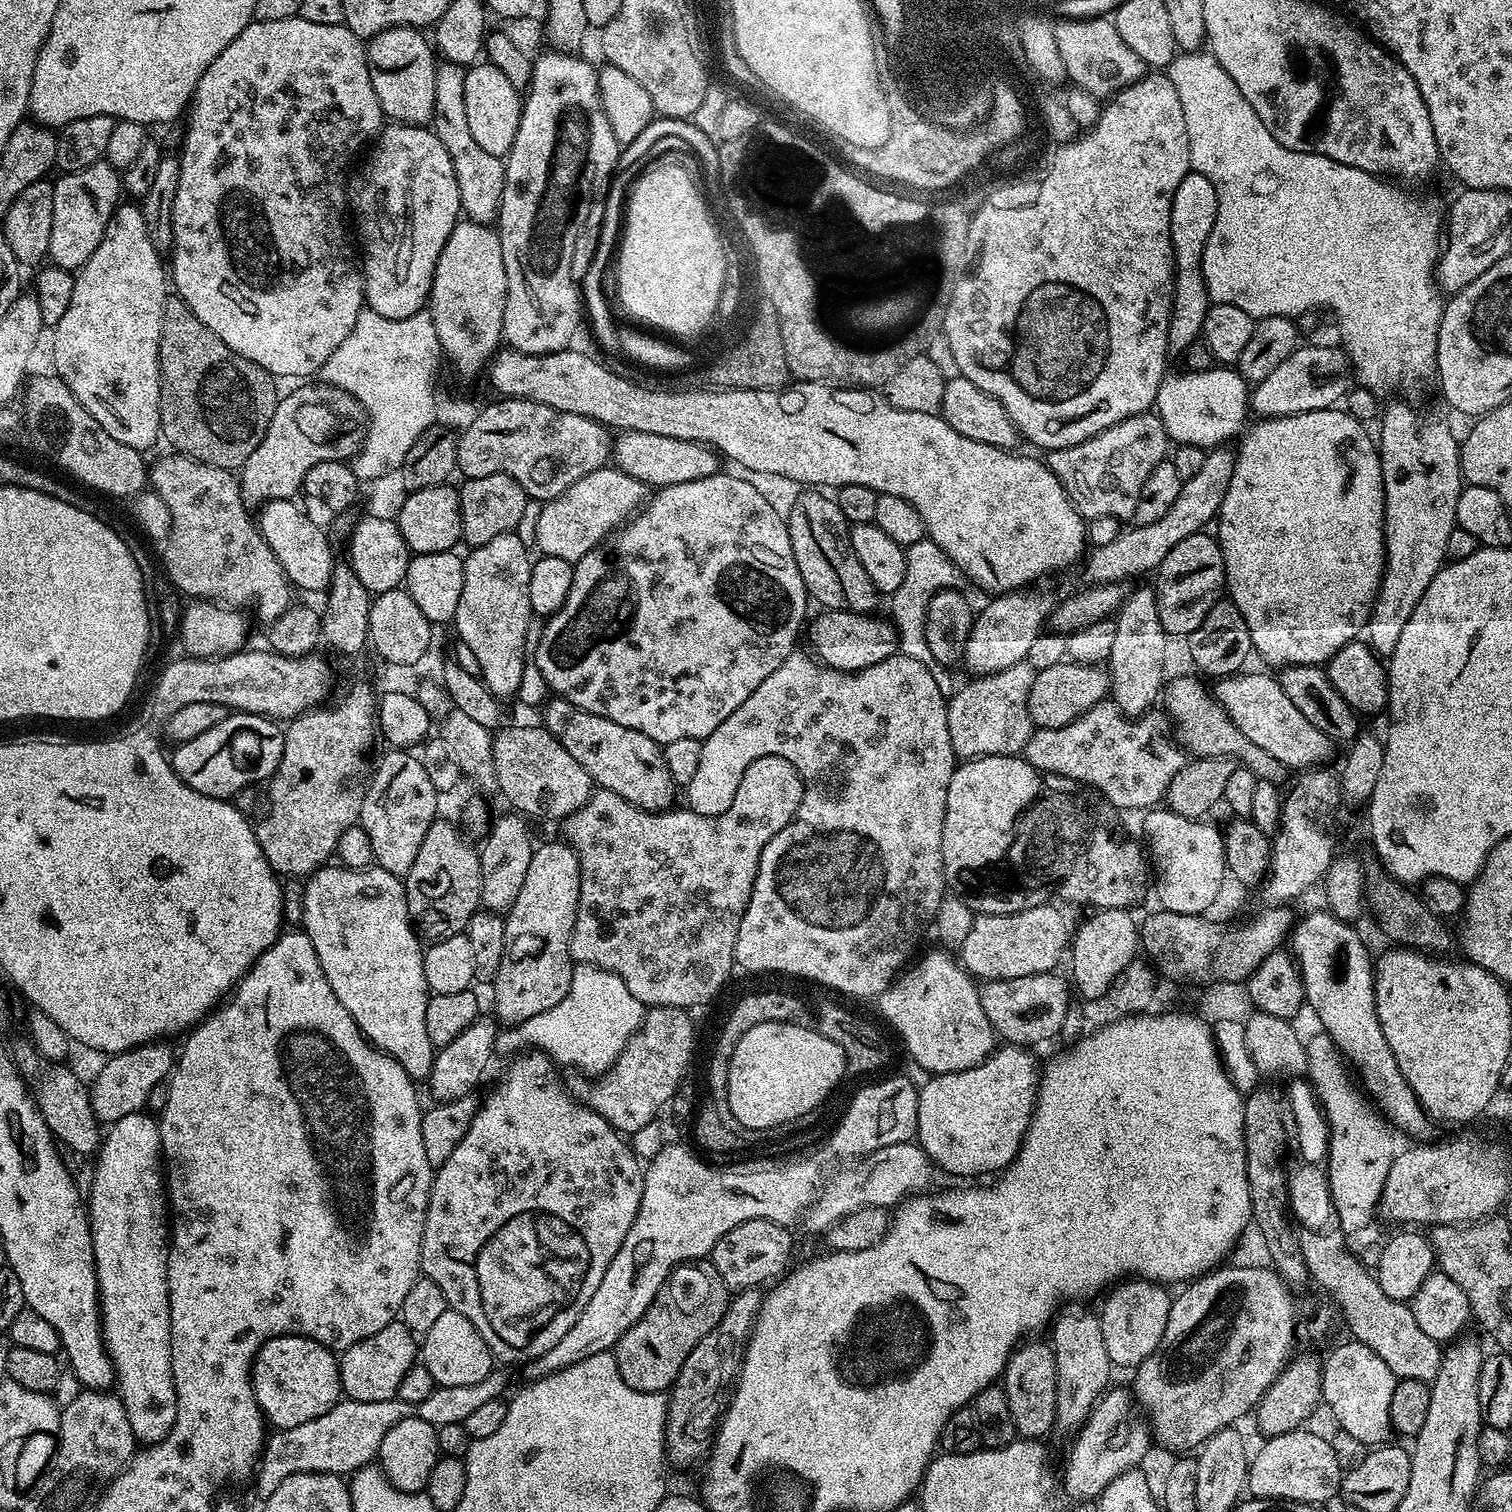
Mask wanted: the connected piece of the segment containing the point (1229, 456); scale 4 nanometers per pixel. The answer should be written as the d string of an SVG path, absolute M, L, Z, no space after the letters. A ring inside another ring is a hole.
M1217 446L1206 451L1206 462L1203 463L1198 474L1194 478L1184 481L1182 490L1178 490L1178 499L1174 506L1158 518L1158 522L1149 524L1136 524L1132 528L1125 527L1114 542L1106 546L1092 548L1087 553L1084 564L1084 576L1089 585L1114 584L1127 581L1127 576L1134 576L1142 572L1155 573L1156 569L1182 542L1182 538L1190 538L1190 534L1203 532L1220 515L1220 507L1226 498L1226 490L1230 490L1230 478L1234 478L1234 466L1236 465L1236 452L1228 449L1228 446ZM1088 560L1088 561L1087 561Z

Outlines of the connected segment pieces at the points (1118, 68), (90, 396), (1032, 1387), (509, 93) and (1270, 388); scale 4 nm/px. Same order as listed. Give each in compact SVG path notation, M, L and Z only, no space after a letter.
M1108 18L1091 20L1061 19L1054 27L1054 38L1058 38L1058 54L1062 58L1064 74L1073 85L1089 91L1097 98L1111 98L1126 86L1146 75L1146 66L1118 34L1115 23Z
M121 202L112 213L104 231L104 240L75 273L73 294L66 314L58 319L52 334L52 364L60 377L99 422L102 430L126 446L148 450L160 435L160 327L164 301L170 292L166 264L146 230L143 207L136 202Z
M1021 1343L1013 1351L1004 1367L1002 1387L1010 1402L1010 1414L1014 1414L1014 1426L1024 1438L1044 1438L1053 1431L1056 1422L1056 1363L1051 1343Z
M477 62L464 73L464 101L466 102L466 123L470 125L470 134L474 142L486 150L486 154L494 154L501 158L507 157L508 151L514 146L514 134L518 134L518 122L522 107L521 89L510 86L510 78L502 74L502 70L487 62Z
M1316 342L1296 347L1286 362L1279 364L1267 378L1259 380L1251 389L1250 408L1253 413L1258 412L1262 418L1293 416L1331 408L1345 395L1346 384L1340 379L1350 372L1347 355L1339 347L1323 348L1320 344L1312 343Z

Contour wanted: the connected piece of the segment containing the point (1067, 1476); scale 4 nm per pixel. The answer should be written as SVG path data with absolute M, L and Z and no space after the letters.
M1116 1386L1109 1387L1108 1391L1101 1396L1096 1407L1092 1409L1092 1413L1086 1418L1084 1425L1080 1427L1080 1431L1075 1433L1073 1440L1076 1441L1073 1442L1072 1449L1069 1450L1068 1457L1064 1460L1064 1492L1069 1496L1071 1499L1070 1501L1072 1502L1091 1501L1093 1498L1100 1497L1106 1490L1106 1486L1110 1486L1110 1482L1114 1482L1114 1478L1118 1478L1118 1474L1133 1471L1137 1466L1140 1466L1140 1463L1144 1460L1144 1455L1148 1452L1148 1440L1150 1444L1149 1425L1142 1419L1141 1413L1138 1411L1137 1405L1134 1403L1133 1393L1129 1391L1127 1387L1124 1388L1116 1388Z

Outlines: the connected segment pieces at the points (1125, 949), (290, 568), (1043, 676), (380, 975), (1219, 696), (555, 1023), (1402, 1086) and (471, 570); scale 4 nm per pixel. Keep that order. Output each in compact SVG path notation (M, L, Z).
M1101 908L1091 913L1093 916L1089 920L1084 920L1080 924L1080 929L1073 931L1070 936L1070 960L1072 956L1072 976L1071 983L1081 992L1085 1001L1100 998L1111 988L1114 978L1122 970L1129 966L1132 960L1137 959L1140 948L1140 934L1137 921L1132 921L1133 913L1122 908Z
M295 499L268 501L259 509L258 527L270 550L274 550L274 558L278 558L290 583L299 591L301 588L304 592L323 593L332 580L334 557L332 548L328 545L330 536L325 529L324 533L296 503Z
M1065 662L1049 666L1036 673L1034 686L1030 686L1028 709L1036 728L1057 728L1074 722L1082 714L1102 702L1109 695L1109 669L1098 664Z
M325 866L307 877L302 930L310 942L314 942L314 950L318 954L322 974L326 974L326 982L330 982L330 990L334 990L338 1002L350 1010L350 1018L354 1018L360 1033L379 1052L394 1057L413 1080L427 1081L436 1057L430 1034L426 1034L426 1006L430 993L424 969L424 948L408 914L404 881L375 866L332 867Z
M1247 672L1215 681L1215 698L1226 710L1230 722L1234 722L1234 726L1238 726L1238 730L1242 730L1242 734L1246 734L1246 738L1254 742L1254 746L1262 746L1266 754L1278 758L1278 762L1282 762L1289 770L1308 770L1323 765L1324 759L1334 748L1333 741L1322 734L1322 730L1310 726L1306 718L1302 718L1301 712L1290 703L1290 698L1286 698L1275 675Z
M581 964L573 967L570 990L566 998L558 1002L558 1006L550 1006L550 1010L542 1010L542 1014L534 1014L515 1026L508 1026L497 1031L495 1055L508 1058L519 1053L521 1049L528 1050L535 1046L539 1051L552 1057L557 1065L577 1064L584 1071L581 1073L585 1077L599 1078L612 1067L612 1063L620 1057L630 1038L640 1028L645 1011L646 1006L638 1002L634 994L630 994L626 982L622 982L618 974L595 968L592 964Z
M1327 910L1312 912L1295 921L1290 933L1290 955L1300 970L1300 977L1304 983L1304 998L1307 1007L1312 1007L1314 1015L1320 1019L1319 1026L1336 1045L1339 1055L1349 1060L1360 1071L1367 1090L1380 1103L1380 1108L1405 1132L1408 1136L1424 1138L1430 1125L1430 1117L1418 1102L1414 1090L1406 1082L1406 1078L1398 1070L1394 1054L1386 1042L1386 1034L1382 1034L1382 1026L1378 1022L1376 1013L1376 977L1374 975L1373 957L1368 957L1368 948L1364 940L1355 932L1351 923L1339 920Z
M515 532L498 534L498 538L490 538L482 546L472 548L469 556L463 557L464 573L462 574L462 598L458 598L458 610L454 621L454 629L460 637L459 643L470 646L470 650L478 658L480 667L479 679L483 681L489 692L497 698L515 697L523 682L523 668L526 661L526 630L534 620L530 606L530 570L533 557L528 556L529 545L516 537Z

